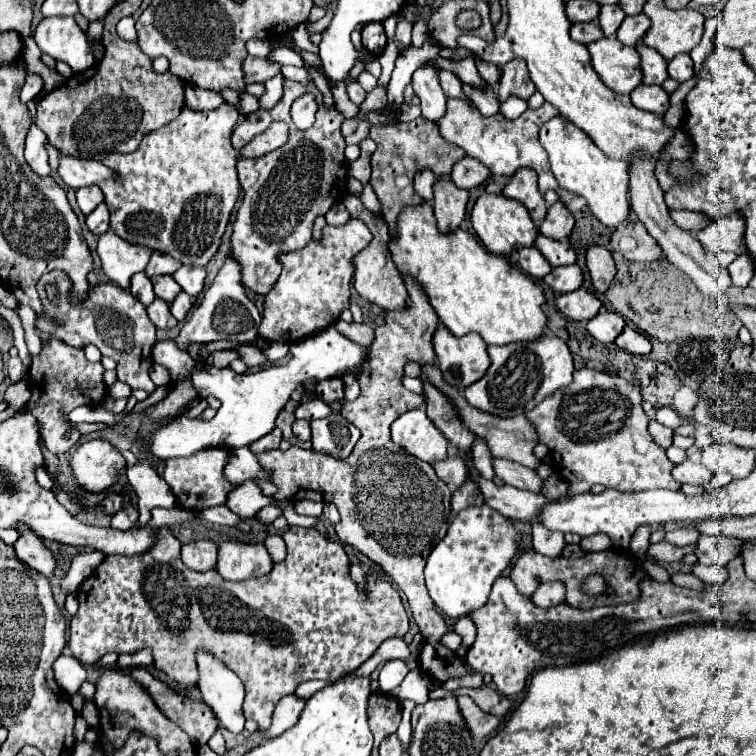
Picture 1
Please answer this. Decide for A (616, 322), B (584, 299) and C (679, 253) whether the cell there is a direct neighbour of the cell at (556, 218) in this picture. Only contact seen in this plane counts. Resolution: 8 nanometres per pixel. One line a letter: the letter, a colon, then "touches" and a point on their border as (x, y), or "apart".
A: apart
B: apart
C: apart

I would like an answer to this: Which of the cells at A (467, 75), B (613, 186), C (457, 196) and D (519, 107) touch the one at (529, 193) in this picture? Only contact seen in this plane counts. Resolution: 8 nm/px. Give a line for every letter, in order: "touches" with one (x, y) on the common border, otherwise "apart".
A: apart
B: apart
C: apart
D: apart

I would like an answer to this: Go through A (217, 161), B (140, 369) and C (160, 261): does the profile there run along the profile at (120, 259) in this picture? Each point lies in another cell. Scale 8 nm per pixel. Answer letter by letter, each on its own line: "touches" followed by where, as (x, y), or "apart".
A: touches (129, 241)
B: touches (116, 284)
C: touches (149, 261)

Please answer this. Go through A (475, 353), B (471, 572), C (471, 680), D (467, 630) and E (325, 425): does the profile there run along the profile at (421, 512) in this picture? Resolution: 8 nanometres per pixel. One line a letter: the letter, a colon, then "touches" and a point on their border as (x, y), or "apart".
A: touches (433, 345)
B: touches (424, 574)
C: touches (457, 676)
D: touches (459, 656)
E: touches (353, 447)

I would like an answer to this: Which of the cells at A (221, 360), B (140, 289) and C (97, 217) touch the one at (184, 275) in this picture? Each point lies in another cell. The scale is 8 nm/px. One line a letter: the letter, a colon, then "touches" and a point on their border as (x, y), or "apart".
A: apart
B: apart
C: apart

